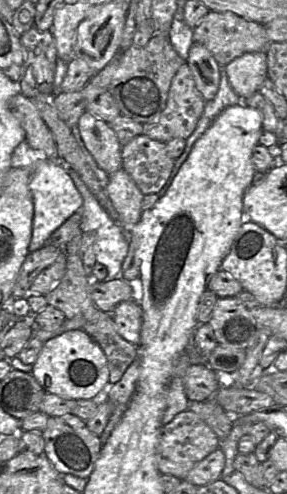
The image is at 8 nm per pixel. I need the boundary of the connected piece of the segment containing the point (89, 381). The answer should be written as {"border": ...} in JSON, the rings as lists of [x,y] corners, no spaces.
{"border":[[[70,330],[47,340],[32,365],[32,376],[45,393],[72,400],[93,399],[111,385],[104,352],[83,330]]]}

